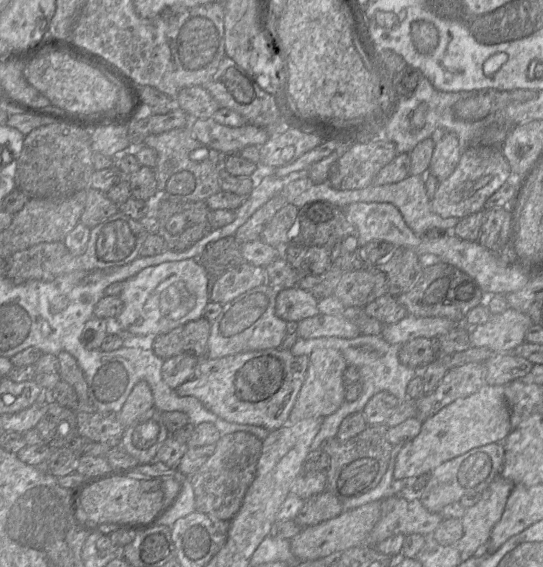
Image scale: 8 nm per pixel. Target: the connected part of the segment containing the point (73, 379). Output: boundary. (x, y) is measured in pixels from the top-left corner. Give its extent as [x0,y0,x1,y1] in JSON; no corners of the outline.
[57,351,96,412]

